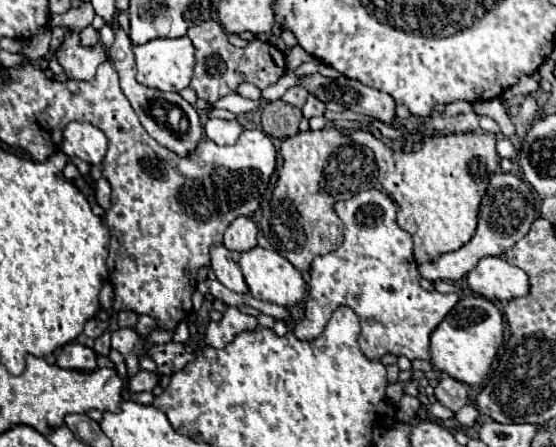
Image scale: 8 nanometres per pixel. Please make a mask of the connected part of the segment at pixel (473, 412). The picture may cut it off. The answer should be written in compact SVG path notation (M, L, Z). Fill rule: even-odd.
M463 406L459 412L455 412L455 420L465 426L465 424L471 424L471 422L479 420L479 412L473 406Z

